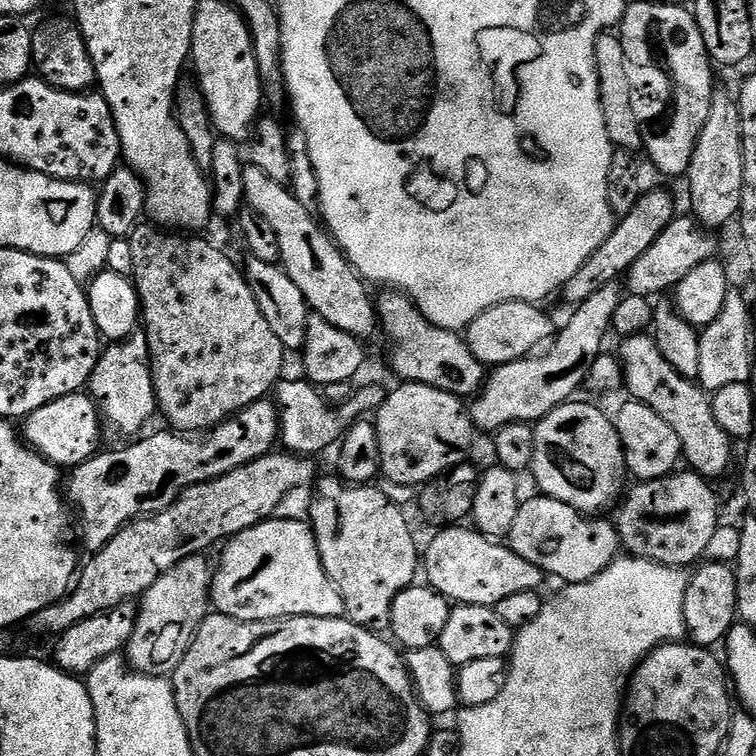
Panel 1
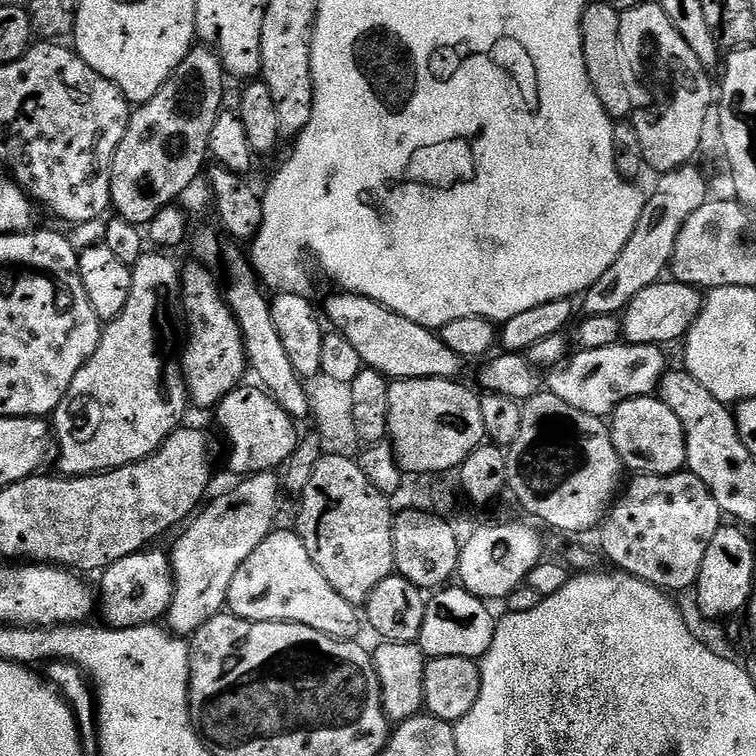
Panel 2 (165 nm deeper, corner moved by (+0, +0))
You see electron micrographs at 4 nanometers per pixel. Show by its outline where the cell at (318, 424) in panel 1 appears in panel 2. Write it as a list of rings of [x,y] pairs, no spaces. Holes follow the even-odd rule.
[[[241,386],[230,390],[214,409],[216,424],[228,443],[228,468],[236,478],[259,472],[276,472],[294,454],[298,443],[297,421],[293,420],[271,394],[259,386]]]

